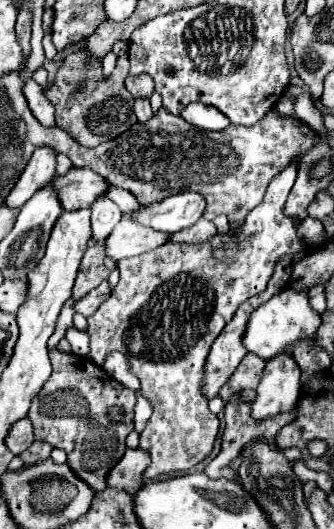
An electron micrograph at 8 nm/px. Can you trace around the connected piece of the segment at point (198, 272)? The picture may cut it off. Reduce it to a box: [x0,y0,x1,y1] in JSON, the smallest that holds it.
[87,167,301,481]

